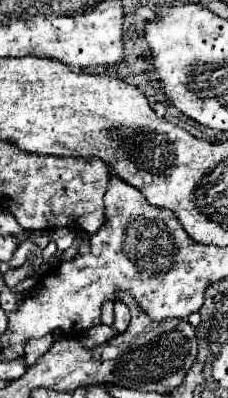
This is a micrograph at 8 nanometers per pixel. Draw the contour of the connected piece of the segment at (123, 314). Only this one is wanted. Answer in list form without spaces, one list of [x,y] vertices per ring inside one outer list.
[[[116,300],[114,302],[114,312],[116,312],[116,318],[114,318],[114,328],[118,332],[124,332],[130,324],[130,308],[122,302],[122,300]]]

